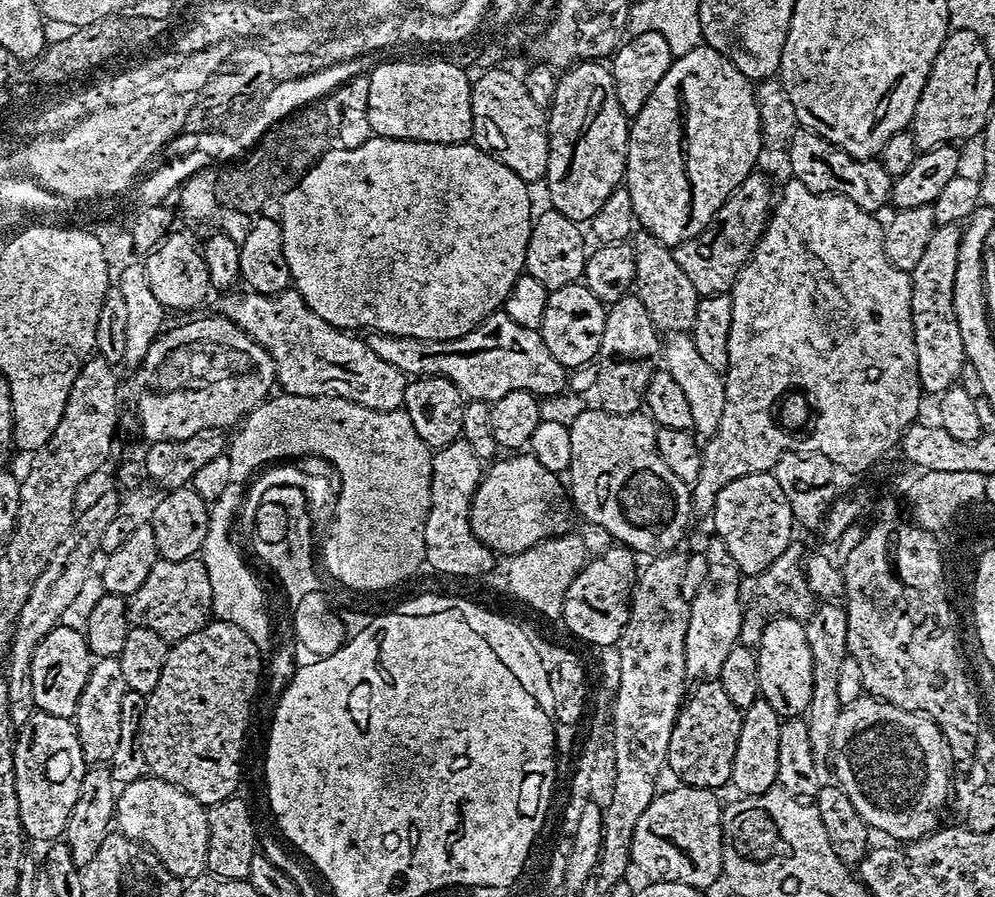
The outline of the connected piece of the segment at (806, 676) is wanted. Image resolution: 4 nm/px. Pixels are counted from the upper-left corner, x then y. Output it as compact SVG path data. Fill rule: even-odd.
M777 616L765 624L768 625L760 632L760 645L754 648L759 699L766 701L781 718L803 717L812 693L812 659L804 624L794 616Z

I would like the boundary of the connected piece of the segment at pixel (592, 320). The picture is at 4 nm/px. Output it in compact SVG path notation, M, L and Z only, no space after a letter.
M583 282L551 289L538 329L548 353L566 370L591 365L602 342L605 311L605 304L590 294Z

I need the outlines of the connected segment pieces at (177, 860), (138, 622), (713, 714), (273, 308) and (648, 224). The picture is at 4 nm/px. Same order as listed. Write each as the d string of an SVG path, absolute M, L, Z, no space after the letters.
M145 778L119 789L114 824L123 835L149 848L174 875L195 878L208 862L208 814L190 794L165 780Z
M193 558L182 562L157 559L154 570L132 596L127 597L128 622L131 627L154 630L158 638L175 642L202 630L213 619L212 587L210 574L203 559Z
M700 682L696 689L688 696L688 701L675 713L673 719L673 732L670 734L666 768L677 776L677 781L693 788L706 788L720 790L723 784L727 785L732 778L732 763L734 750L740 733L742 719L741 709L736 708L726 698L722 686L718 682Z
M289 286L284 291L278 293L277 296L263 296L257 292L251 290L241 291L241 296L236 293L236 290L229 291L228 296L221 302L219 311L222 313L225 320L231 320L236 327L241 328L246 335L248 335L255 344L266 352L269 359L272 360L272 371L274 373L275 383L278 385L281 393L287 394L289 397L295 398L298 396L309 396L310 398L318 398L323 396L325 398L331 398L333 400L349 400L350 402L357 404L362 408L369 408L370 410L376 410L378 412L394 412L397 411L403 405L404 402L404 386L406 383L406 377L403 376L398 370L394 370L394 366L390 366L388 362L382 362L382 358L378 358L371 350L371 347L367 343L363 344L359 340L359 335L349 334L347 331L339 328L332 328L329 324L319 320L308 307L304 305L304 299L301 298L300 293L296 291L295 287Z
M701 46L675 57L670 70L662 74L662 82L654 86L652 93L656 98L660 90L666 92L666 100L676 102L672 106L676 106L680 168L686 182L686 194L696 202L692 222L686 214L684 230L670 230L670 226L662 226L660 210L654 204L656 198L648 194L650 182L640 184L636 164L640 160L638 152L642 148L638 144L642 142L642 122L630 124L628 152L632 158L624 163L622 184L629 192L635 223L664 244L675 246L698 235L708 225L710 218L714 218L722 202L726 202L735 188L752 175L757 167L756 159L762 153L762 133L753 81L742 74L734 62L718 54L718 50Z

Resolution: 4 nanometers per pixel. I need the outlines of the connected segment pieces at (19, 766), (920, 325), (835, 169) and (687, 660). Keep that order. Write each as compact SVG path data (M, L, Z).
M36 710L14 736L12 749L14 778L18 794L18 814L25 837L56 842L67 833L78 786L86 771L76 725L67 716L55 716Z
M941 224L933 227L930 234L930 242L926 242L926 248L922 250L922 256L918 258L918 264L910 274L912 282L912 333L914 334L914 350L918 350L920 342L958 342L958 322L954 318L954 286L950 286L950 280L954 280L954 266L958 264L958 246L960 245L961 229L955 224Z
M803 126L797 127L796 132L789 138L787 156L791 175L812 192L830 192L837 196L845 196L850 198L850 202L854 202L854 206L862 206L862 210L873 214L879 213L879 208L889 203L894 178L886 174L879 159L854 158L826 138Z
M708 560L706 578L696 595L691 597L689 604L692 605L686 608L682 668L687 675L689 672L692 676L700 676L696 678L719 677L726 654L730 654L739 641L736 639L740 636L740 612L736 603L742 600L742 584L736 581L737 569L721 560Z

